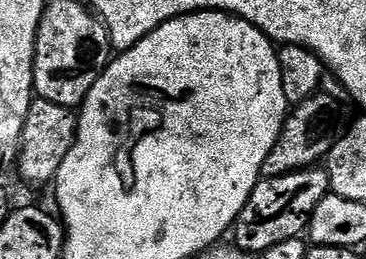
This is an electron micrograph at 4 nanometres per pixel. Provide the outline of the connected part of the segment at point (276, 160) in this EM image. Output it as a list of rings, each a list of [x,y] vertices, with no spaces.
[[[320,92],[294,104],[286,116],[271,155],[267,155],[263,163],[262,178],[282,177],[300,169],[320,166],[328,158],[329,152],[337,146],[347,128],[344,111],[343,105],[335,98]]]

